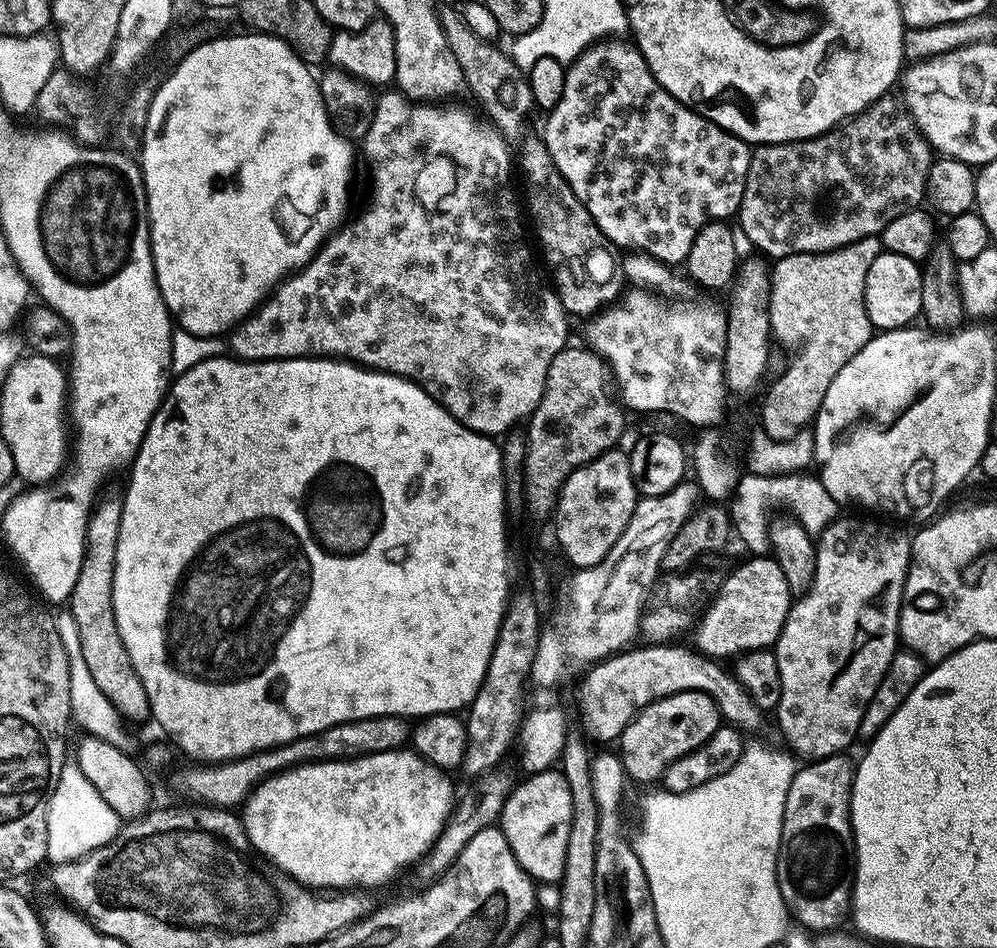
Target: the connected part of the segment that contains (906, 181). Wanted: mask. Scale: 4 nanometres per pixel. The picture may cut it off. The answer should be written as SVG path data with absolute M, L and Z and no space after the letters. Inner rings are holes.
M885 94L879 100L875 100L865 112L857 116L851 116L843 124L838 124L829 132L823 132L820 136L811 136L809 140L795 140L785 144L758 144L752 148L750 158L750 170L746 170L746 190L742 194L742 202L738 213L739 231L750 238L752 248L756 249L768 258L779 258L788 255L798 255L803 252L826 253L836 248L844 247L850 243L856 243L867 236L877 236L884 231L898 214L906 214L912 208L920 208L926 200L928 186L928 171L934 159L934 149L927 138L920 132L920 127L912 121L911 114L899 99L892 94Z

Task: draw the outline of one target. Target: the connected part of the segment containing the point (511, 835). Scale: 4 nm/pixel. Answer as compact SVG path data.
M558 768L531 773L526 778L524 782L519 781L509 794L498 826L524 872L541 883L554 884L564 876L573 814L572 787Z

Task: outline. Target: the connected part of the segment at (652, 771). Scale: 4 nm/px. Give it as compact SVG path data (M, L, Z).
M680 692L656 700L646 705L642 709L642 714L631 720L618 739L618 746L620 746L618 752L622 757L624 771L631 779L633 776L634 779L648 784L651 780L658 779L663 772L665 775L670 768L669 761L648 760L648 736L652 739L658 755L668 756L673 752L673 757L679 758L704 747L721 724L722 715L714 700L706 693Z

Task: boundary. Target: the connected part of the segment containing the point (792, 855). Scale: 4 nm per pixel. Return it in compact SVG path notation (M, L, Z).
M847 755L827 756L824 760L813 760L805 763L803 767L797 771L796 776L790 782L790 790L786 794L786 802L784 808L792 808L792 804L800 804L800 812L804 812L804 816L808 816L808 826L798 824L795 818L784 818L782 822L782 834L780 835L780 853L777 855L777 882L780 883L782 898L788 904L789 909L800 918L804 924L803 927L808 930L818 928L817 930L832 930L841 922L840 915L849 911L852 902L852 886L854 883L854 853L856 851L856 842L852 839L852 817L850 809L852 806L852 778L854 775L853 761L847 760Z

